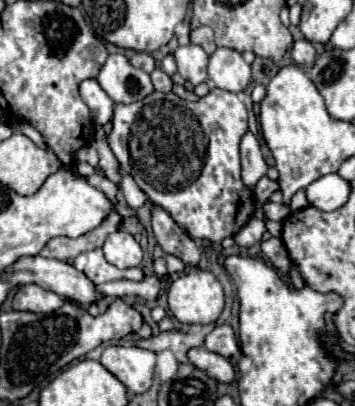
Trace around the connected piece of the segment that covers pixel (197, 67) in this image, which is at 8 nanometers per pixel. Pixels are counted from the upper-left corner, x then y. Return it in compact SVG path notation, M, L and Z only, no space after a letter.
M189 44L189 46L179 46L175 50L175 60L177 60L177 72L189 80L191 84L201 84L201 82L207 82L207 60L209 60L209 54L201 48L201 46L195 46L195 44Z

